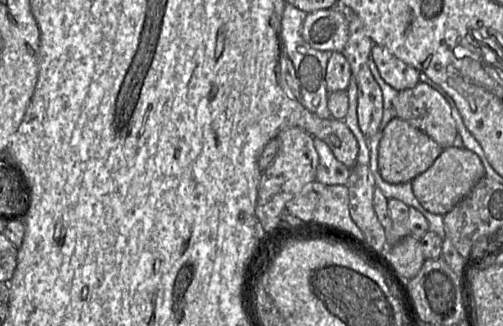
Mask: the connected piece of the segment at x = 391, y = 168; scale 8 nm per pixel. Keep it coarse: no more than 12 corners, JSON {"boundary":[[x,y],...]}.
{"boundary":[[394,117],[383,130],[378,169],[390,184],[411,182],[443,149]]}

